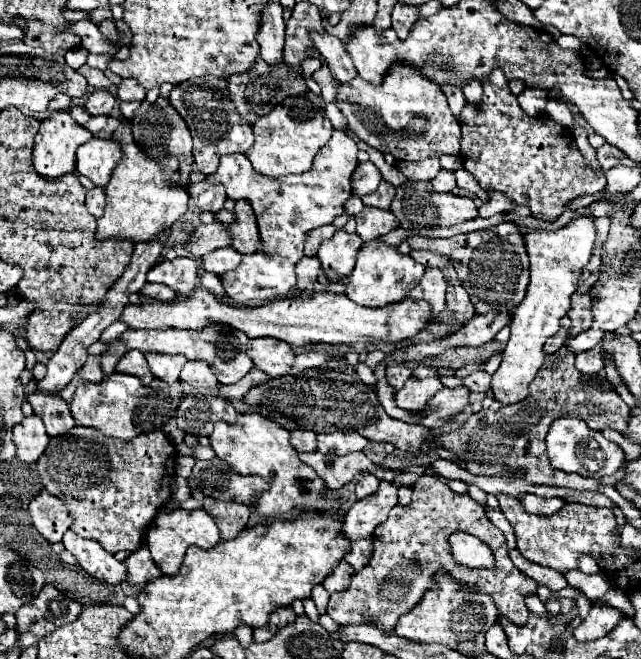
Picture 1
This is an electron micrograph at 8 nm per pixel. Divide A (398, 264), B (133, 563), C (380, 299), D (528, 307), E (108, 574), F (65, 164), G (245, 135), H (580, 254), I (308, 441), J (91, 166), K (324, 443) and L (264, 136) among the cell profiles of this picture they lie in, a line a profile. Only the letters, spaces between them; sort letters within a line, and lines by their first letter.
A C
B
D H
E
F
G
I
J
K
L

